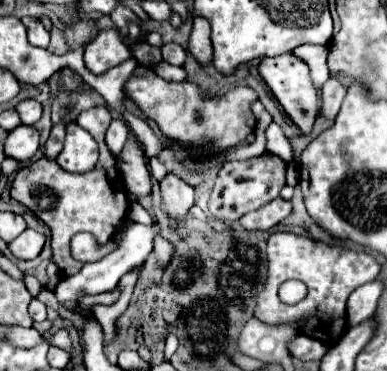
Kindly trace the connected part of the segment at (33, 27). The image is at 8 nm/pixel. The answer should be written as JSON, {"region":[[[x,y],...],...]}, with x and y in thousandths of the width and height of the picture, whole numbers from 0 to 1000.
{"region":[[[80,43],[54,49],[54,59],[70,75],[75,113],[90,119],[90,124],[101,124],[101,129],[121,129],[121,119],[127,119],[127,86],[116,81],[116,70],[96,49],[80,49]]]}

